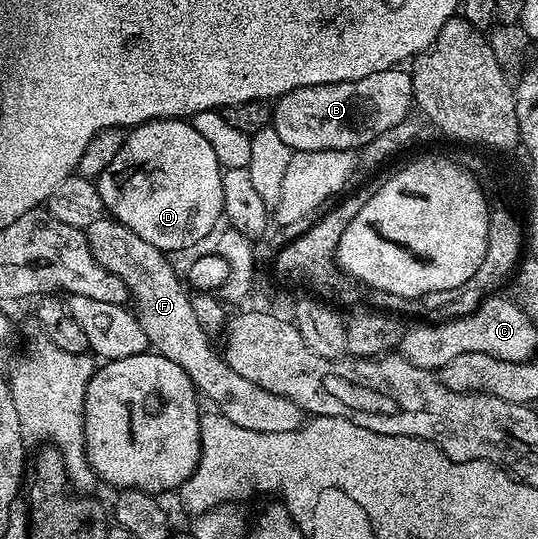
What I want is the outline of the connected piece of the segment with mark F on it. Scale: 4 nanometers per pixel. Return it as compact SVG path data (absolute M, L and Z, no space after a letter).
M108 215L95 219L85 234L95 259L127 283L132 304L137 304L137 319L147 335L152 352L158 357L171 359L171 363L179 363L204 400L206 397L214 401L217 404L214 406L223 416L231 419L235 427L247 427L247 431L290 433L301 428L303 414L298 405L283 395L275 395L251 383L251 379L243 379L243 375L235 375L224 356L209 346L210 338L195 319L190 290L182 274L173 270L172 263L165 258L168 256L162 250L151 247L147 239L139 239L135 231L123 227L123 223L114 221Z

